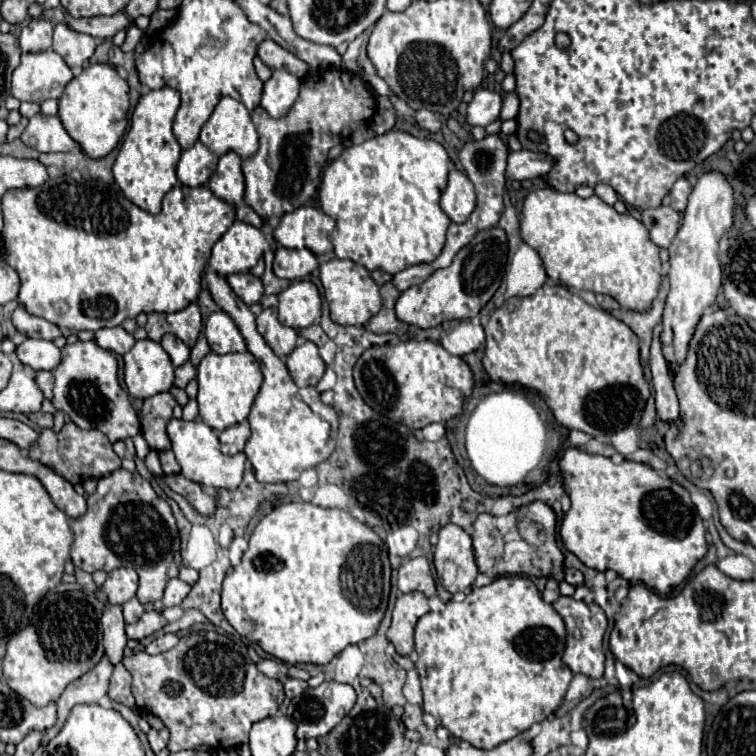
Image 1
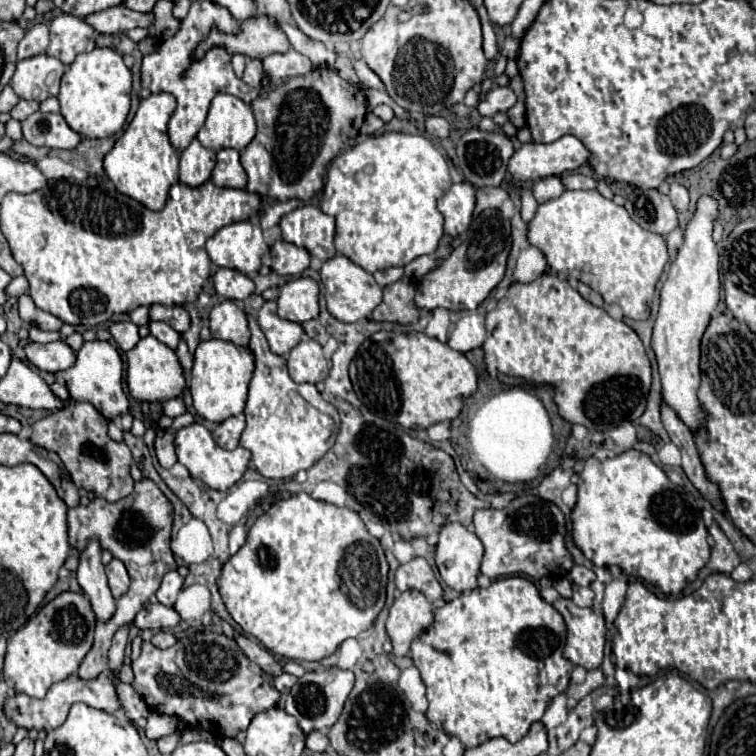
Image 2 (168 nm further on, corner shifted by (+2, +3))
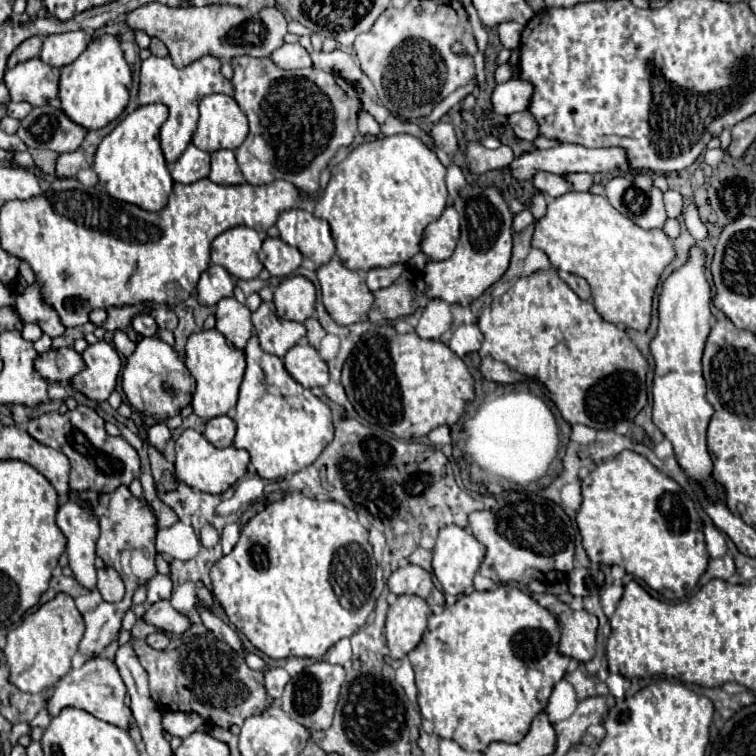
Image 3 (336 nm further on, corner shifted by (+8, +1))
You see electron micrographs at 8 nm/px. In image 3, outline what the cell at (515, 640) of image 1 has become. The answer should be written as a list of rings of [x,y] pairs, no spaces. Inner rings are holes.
[[[512,585],[492,591],[460,595],[454,605],[428,617],[428,631],[408,659],[416,673],[418,705],[424,719],[434,723],[434,733],[456,741],[466,751],[484,751],[492,741],[518,743],[530,729],[534,715],[546,709],[554,685],[566,675],[568,657],[558,653],[560,627],[556,617],[530,595]]]

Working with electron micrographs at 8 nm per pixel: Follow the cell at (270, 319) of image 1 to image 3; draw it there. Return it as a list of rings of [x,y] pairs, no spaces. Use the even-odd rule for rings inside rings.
[[[262,303],[252,313],[252,325],[260,339],[260,347],[266,353],[272,353],[278,357],[284,357],[286,351],[306,335],[306,329],[302,323],[280,319],[276,315],[274,303]]]

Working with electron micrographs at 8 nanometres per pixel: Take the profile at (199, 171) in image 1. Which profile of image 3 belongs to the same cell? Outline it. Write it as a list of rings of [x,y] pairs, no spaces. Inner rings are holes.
[[[192,143],[170,169],[172,179],[176,183],[184,183],[184,185],[200,181],[208,173],[210,173],[210,155],[198,147],[194,147]]]

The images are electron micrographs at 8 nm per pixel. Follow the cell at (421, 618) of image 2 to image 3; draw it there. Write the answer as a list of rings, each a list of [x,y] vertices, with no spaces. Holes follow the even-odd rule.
[[[400,595],[386,613],[386,641],[392,659],[404,659],[422,639],[430,607],[418,595]]]

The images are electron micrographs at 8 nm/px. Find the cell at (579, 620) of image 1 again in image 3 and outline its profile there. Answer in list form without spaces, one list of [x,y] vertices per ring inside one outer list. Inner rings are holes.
[[[556,601],[550,607],[550,613],[558,619],[562,629],[560,639],[560,655],[576,659],[580,663],[588,663],[596,655],[596,635],[598,635],[598,619],[588,611],[572,611],[566,603]]]

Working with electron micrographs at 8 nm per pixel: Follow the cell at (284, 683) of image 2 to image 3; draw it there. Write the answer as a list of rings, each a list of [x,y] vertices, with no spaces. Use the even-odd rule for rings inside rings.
[[[274,667],[274,669],[268,669],[268,671],[264,673],[264,681],[266,681],[264,685],[266,685],[268,695],[274,697],[274,699],[280,699],[286,683],[290,681],[290,675],[288,675],[286,669],[282,669],[282,667]]]

